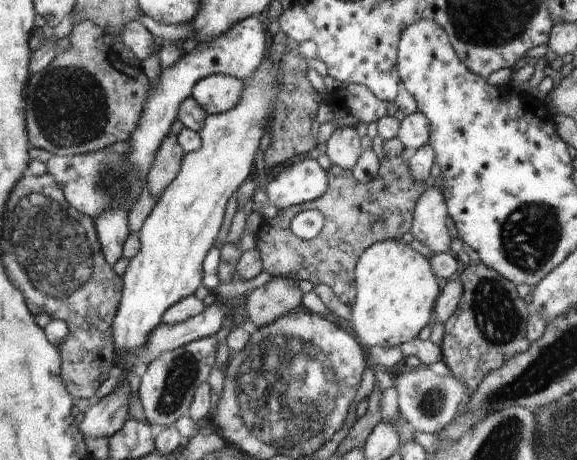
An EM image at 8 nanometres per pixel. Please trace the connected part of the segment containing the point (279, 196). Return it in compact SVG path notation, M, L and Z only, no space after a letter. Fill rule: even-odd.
M312 154L294 162L269 181L266 193L269 203L282 209L314 201L325 194L327 187L327 171L319 165L316 154Z

